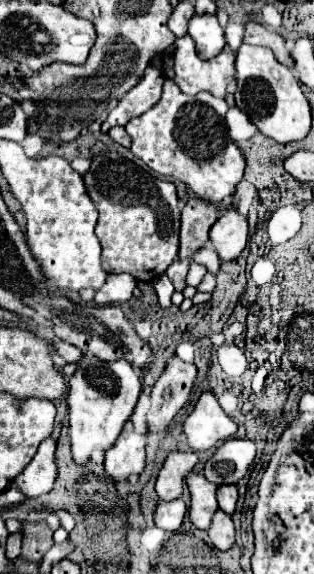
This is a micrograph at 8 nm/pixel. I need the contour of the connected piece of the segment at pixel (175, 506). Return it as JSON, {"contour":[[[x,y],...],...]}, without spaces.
{"contour":[[[181,498],[177,500],[171,500],[171,502],[163,502],[159,500],[157,506],[155,506],[155,512],[153,512],[153,520],[155,520],[155,526],[167,530],[167,532],[177,532],[181,522],[183,522],[183,516],[187,512],[187,506]]]}

